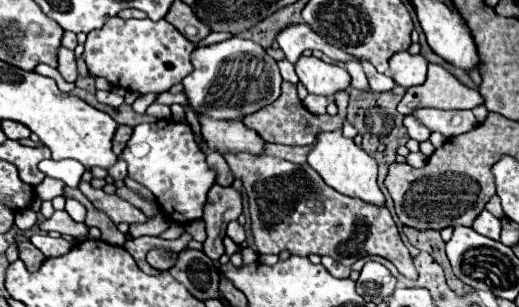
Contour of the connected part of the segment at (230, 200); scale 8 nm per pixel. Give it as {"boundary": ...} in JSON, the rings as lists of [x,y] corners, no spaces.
{"boundary":[[[213,184],[203,208],[203,222],[207,224],[207,240],[203,242],[203,252],[211,260],[219,260],[223,256],[225,228],[231,220],[239,218],[239,214],[241,214],[241,194],[231,186],[225,188]]]}

